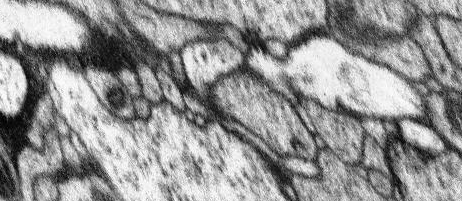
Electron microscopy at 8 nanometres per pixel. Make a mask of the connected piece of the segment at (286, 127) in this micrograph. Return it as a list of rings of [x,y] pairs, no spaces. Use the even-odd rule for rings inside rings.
[[[244,67],[233,73],[225,75],[217,85],[211,89],[211,97],[215,105],[219,107],[220,113],[232,122],[233,125],[243,125],[251,129],[265,139],[279,155],[283,157],[297,156],[315,160],[317,155],[317,145],[313,139],[313,133],[301,119],[299,111],[295,109],[295,104],[291,103],[287,97],[277,93],[271,85],[263,81],[261,75],[249,73]]]

